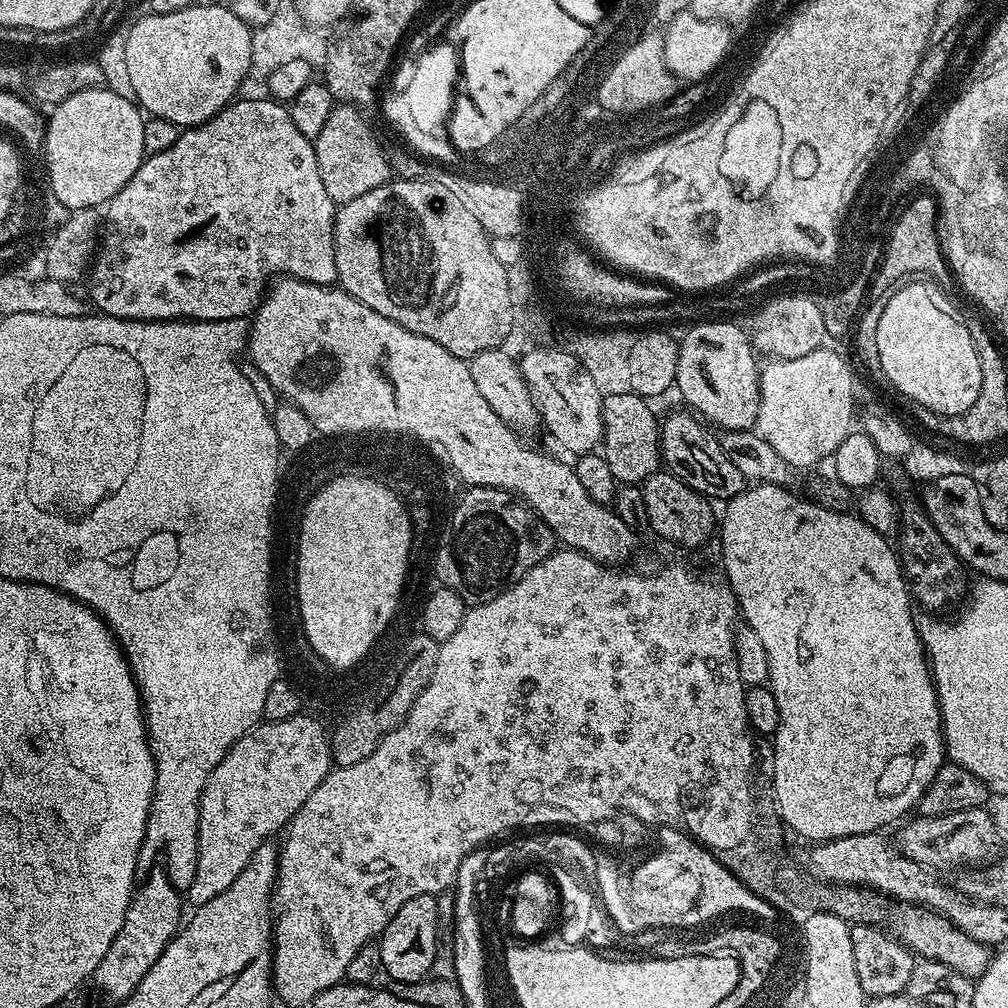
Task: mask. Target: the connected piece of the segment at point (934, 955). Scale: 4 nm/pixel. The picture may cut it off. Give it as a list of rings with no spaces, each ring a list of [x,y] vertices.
[[[828,886],[822,894],[826,898],[826,912],[834,913],[849,924],[874,924],[901,940],[907,948],[911,948],[917,957],[926,960],[937,960],[964,976],[979,978],[988,968],[990,952],[985,945],[974,942],[958,926],[954,926],[938,912],[922,908],[918,904],[902,904],[893,902],[871,888],[849,888],[847,886]]]

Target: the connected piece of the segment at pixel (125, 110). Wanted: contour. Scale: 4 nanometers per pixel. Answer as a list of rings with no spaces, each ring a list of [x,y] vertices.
[[[108,86],[82,90],[51,109],[43,155],[48,155],[46,176],[56,182],[56,193],[64,204],[103,202],[120,184],[130,182],[143,162],[142,126],[145,117],[127,95],[119,96]]]

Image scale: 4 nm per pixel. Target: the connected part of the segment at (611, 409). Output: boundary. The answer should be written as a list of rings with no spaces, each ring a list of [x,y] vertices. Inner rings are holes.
[[[631,390],[624,392],[612,392],[603,397],[603,412],[601,414],[604,423],[604,436],[602,441],[602,455],[606,458],[606,463],[610,465],[610,471],[614,474],[617,485],[639,484],[643,485],[646,478],[650,478],[661,467],[660,459],[660,425],[661,421],[656,420],[652,413],[652,408],[647,399],[636,395]]]

